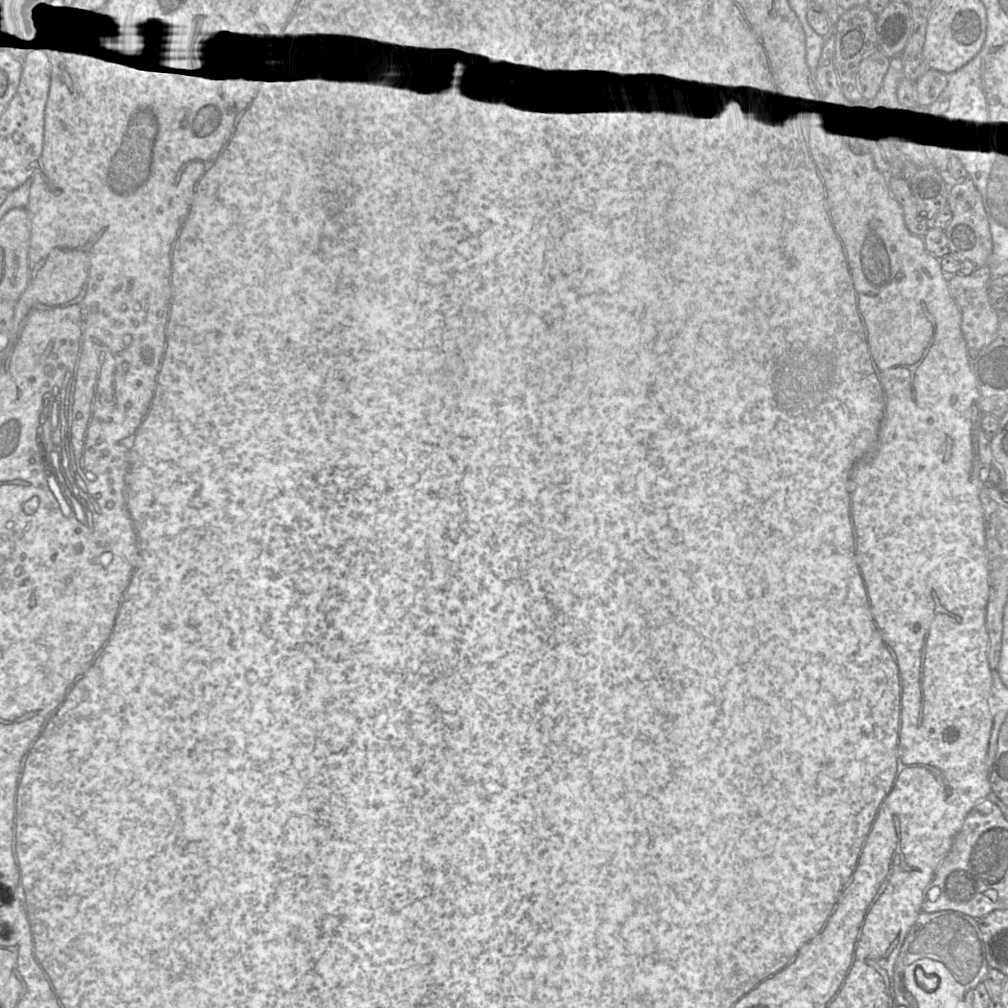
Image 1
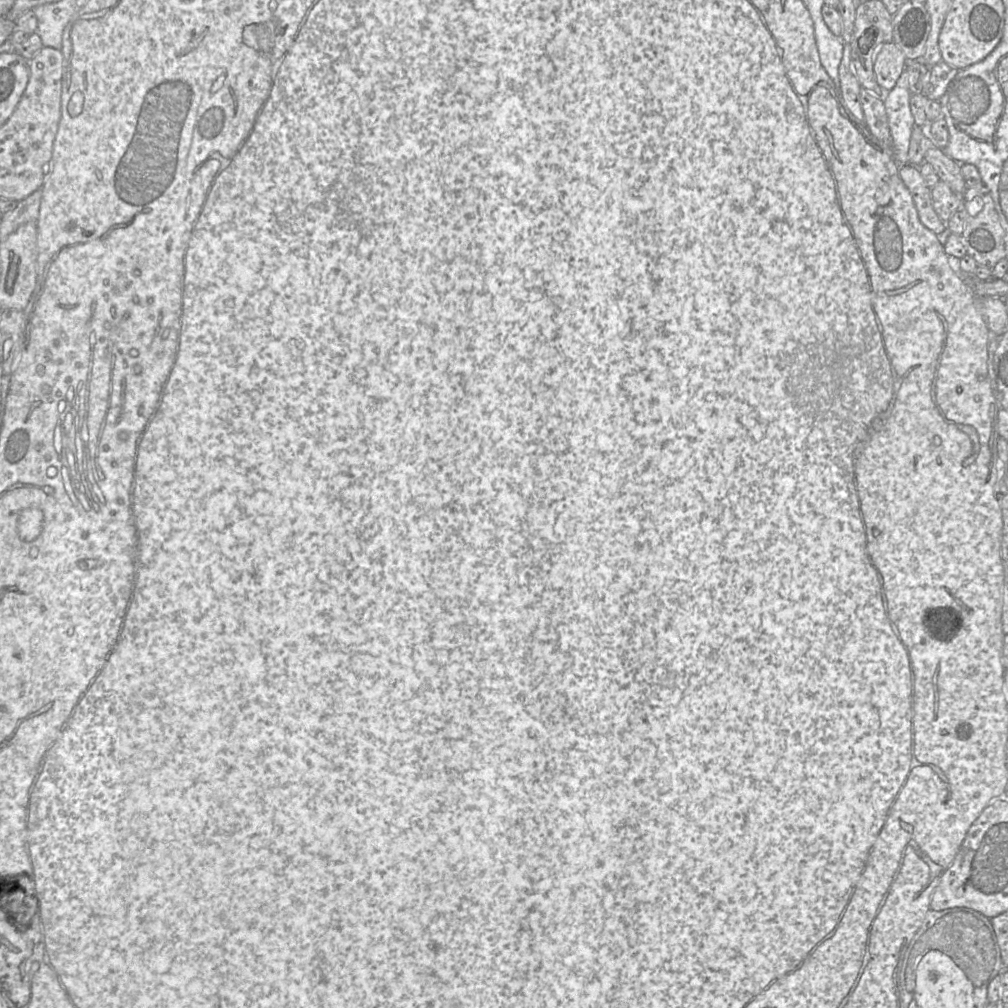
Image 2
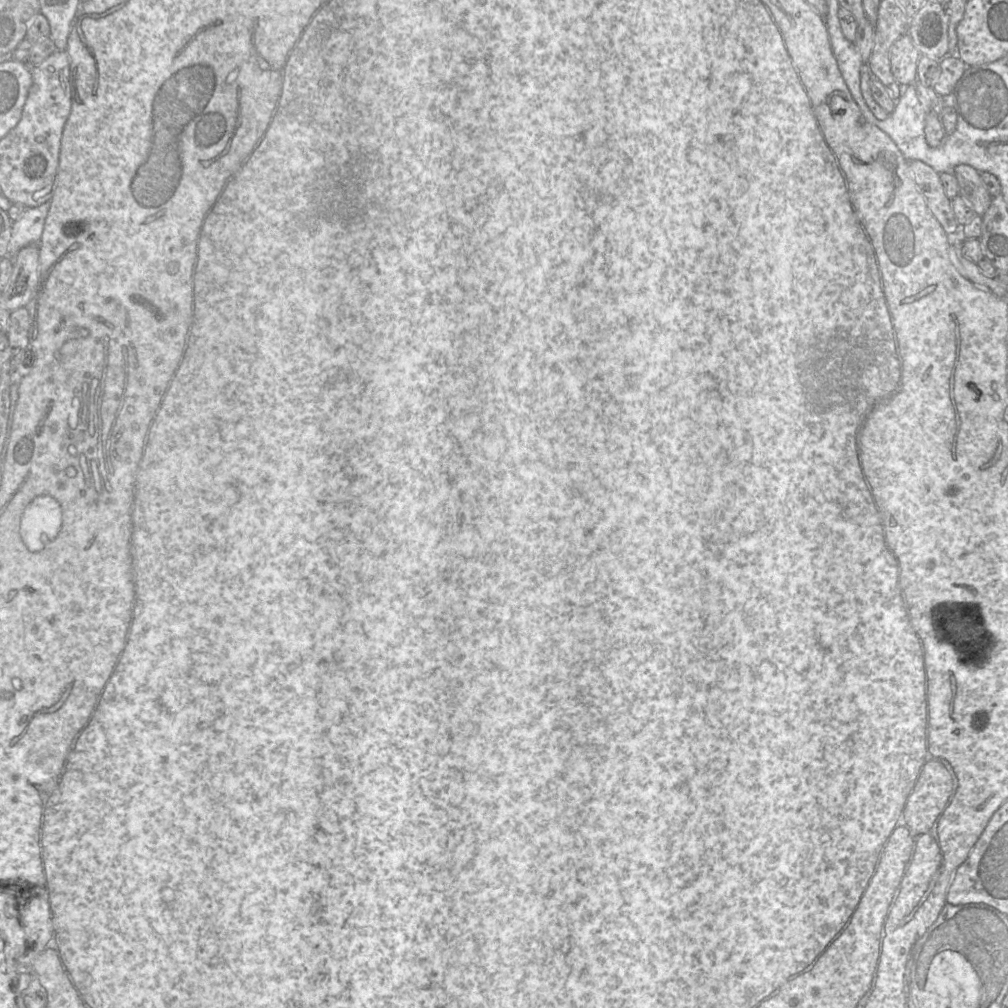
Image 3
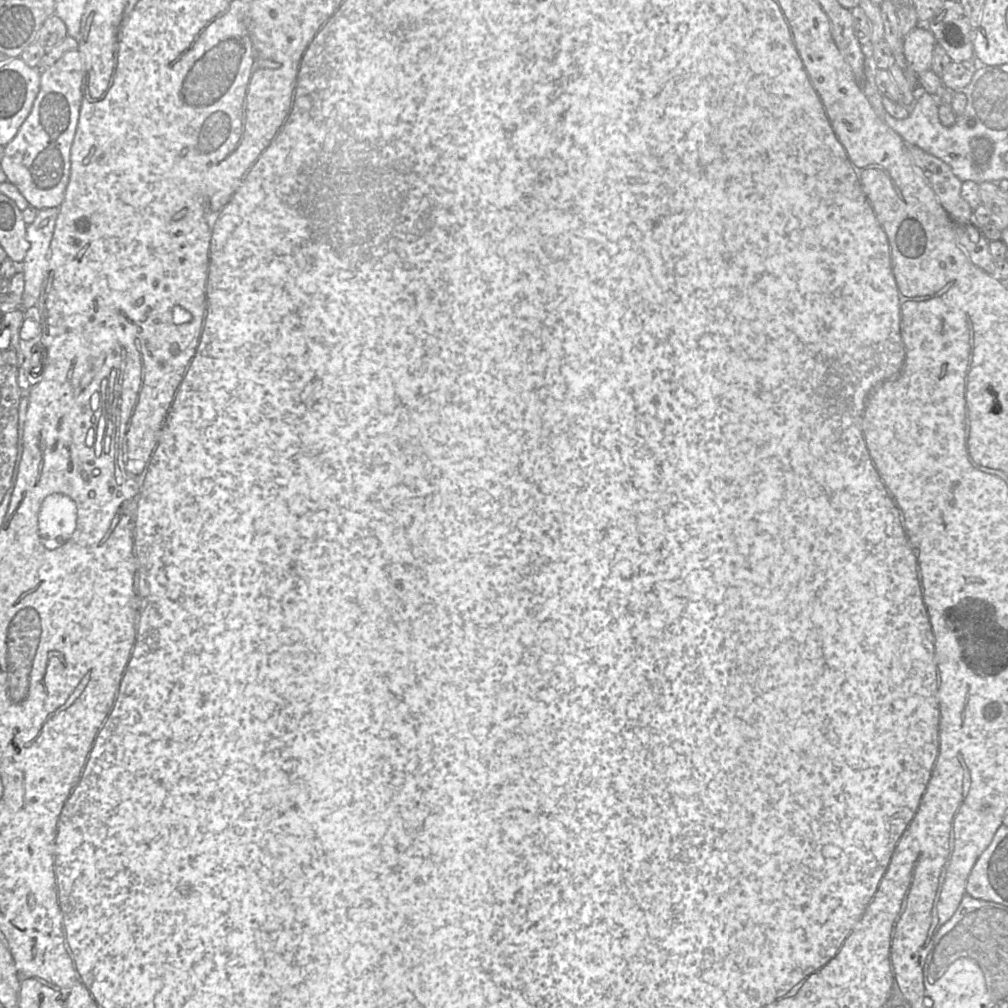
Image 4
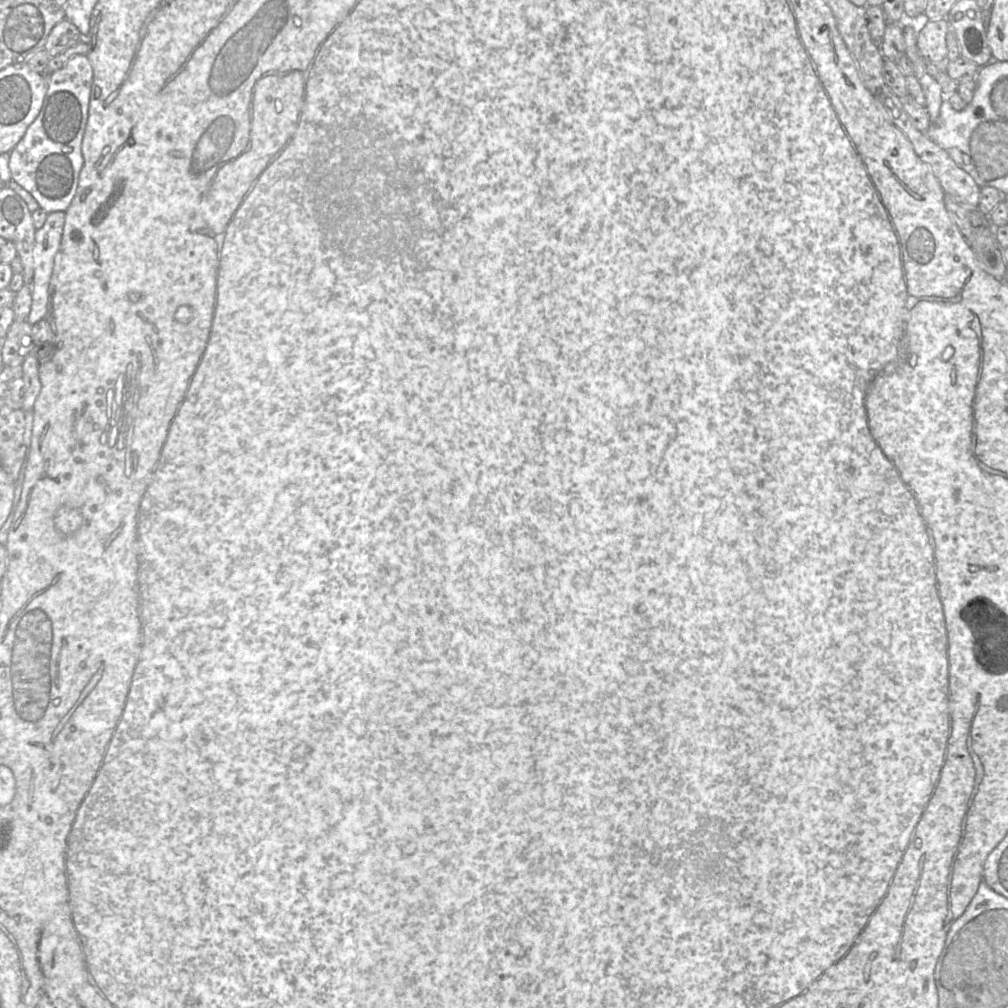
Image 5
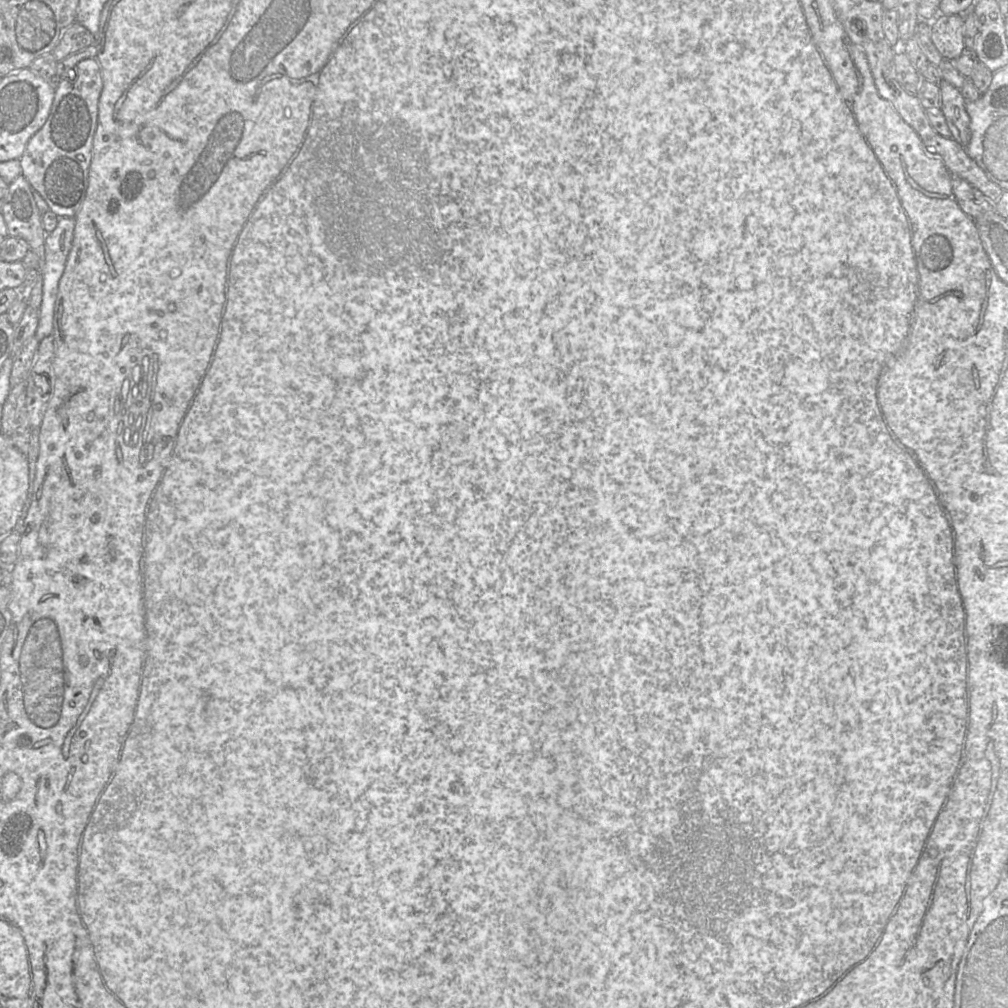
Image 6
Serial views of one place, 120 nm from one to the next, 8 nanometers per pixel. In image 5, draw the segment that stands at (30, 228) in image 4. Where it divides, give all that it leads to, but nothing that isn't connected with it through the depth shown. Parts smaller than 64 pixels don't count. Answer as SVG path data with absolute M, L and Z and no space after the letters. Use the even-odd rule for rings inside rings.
M65 212L49 213L45 223L35 232L33 248L34 272L31 283L30 325L46 319L50 298L50 283L55 259L61 246Z

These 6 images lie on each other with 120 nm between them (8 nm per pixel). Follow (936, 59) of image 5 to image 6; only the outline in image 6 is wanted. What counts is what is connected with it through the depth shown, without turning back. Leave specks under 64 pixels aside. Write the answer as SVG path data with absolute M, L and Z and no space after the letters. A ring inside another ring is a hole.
M963 14L938 15L933 21L931 40L943 59L953 61L963 54Z

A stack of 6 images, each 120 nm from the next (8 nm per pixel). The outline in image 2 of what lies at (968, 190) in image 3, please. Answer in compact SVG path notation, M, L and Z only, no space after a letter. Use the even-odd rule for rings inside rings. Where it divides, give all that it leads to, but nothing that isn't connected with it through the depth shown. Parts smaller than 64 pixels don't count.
M931 146L925 153L924 161L932 166L940 180L957 195L961 196L964 193L966 183L961 174L961 164L948 156L943 149Z

